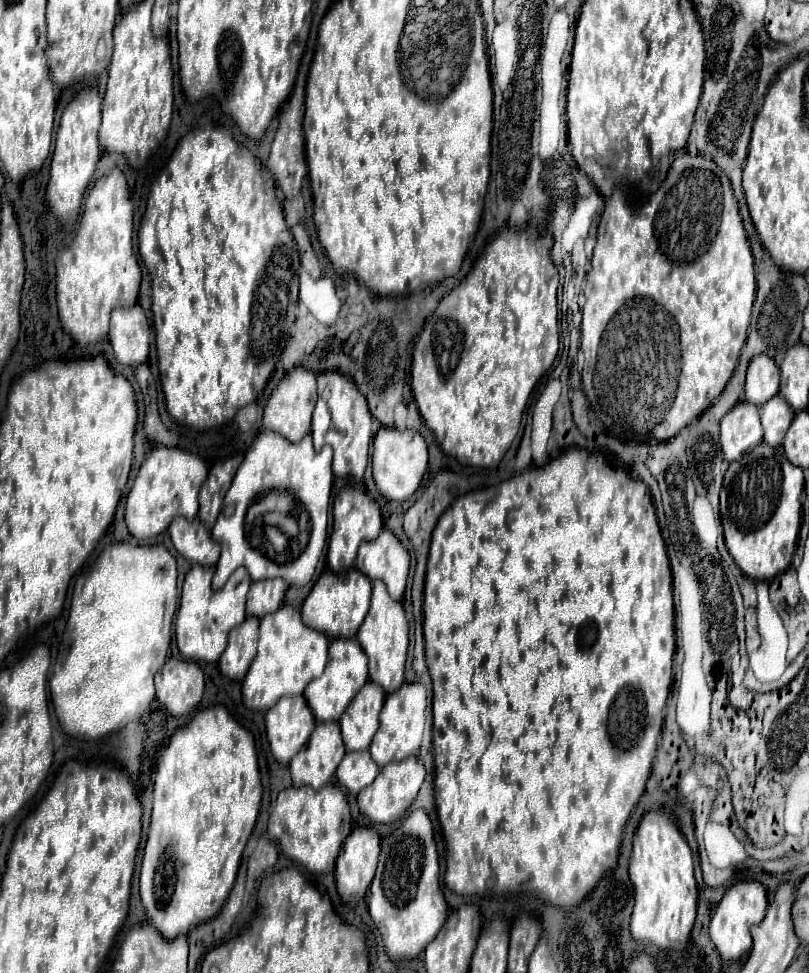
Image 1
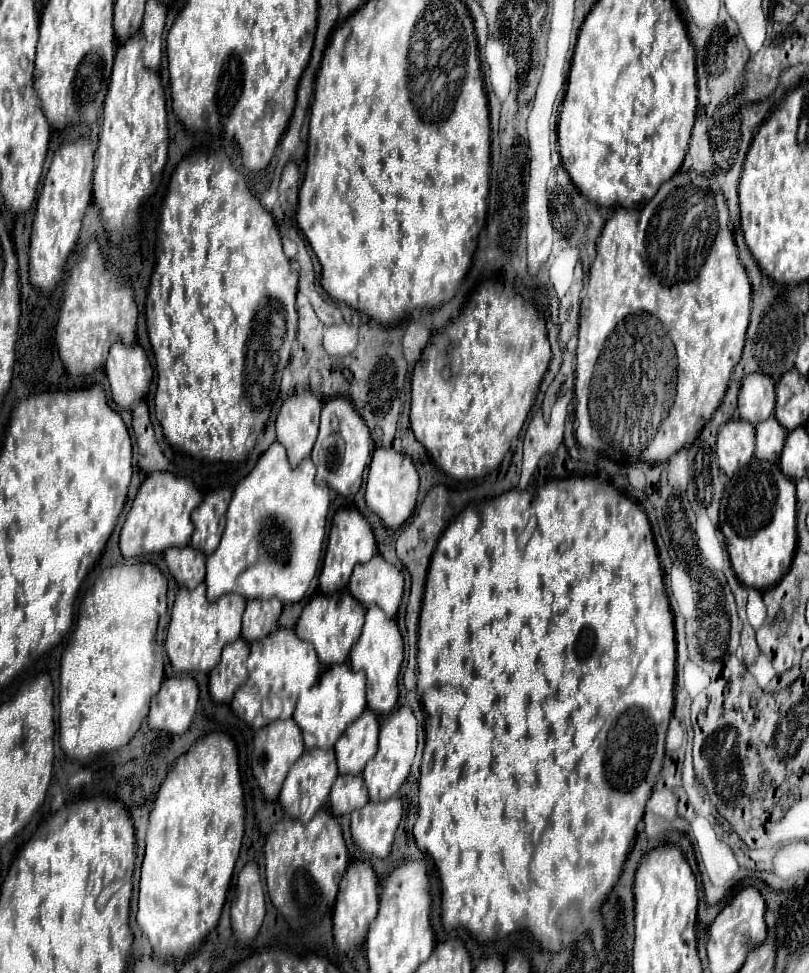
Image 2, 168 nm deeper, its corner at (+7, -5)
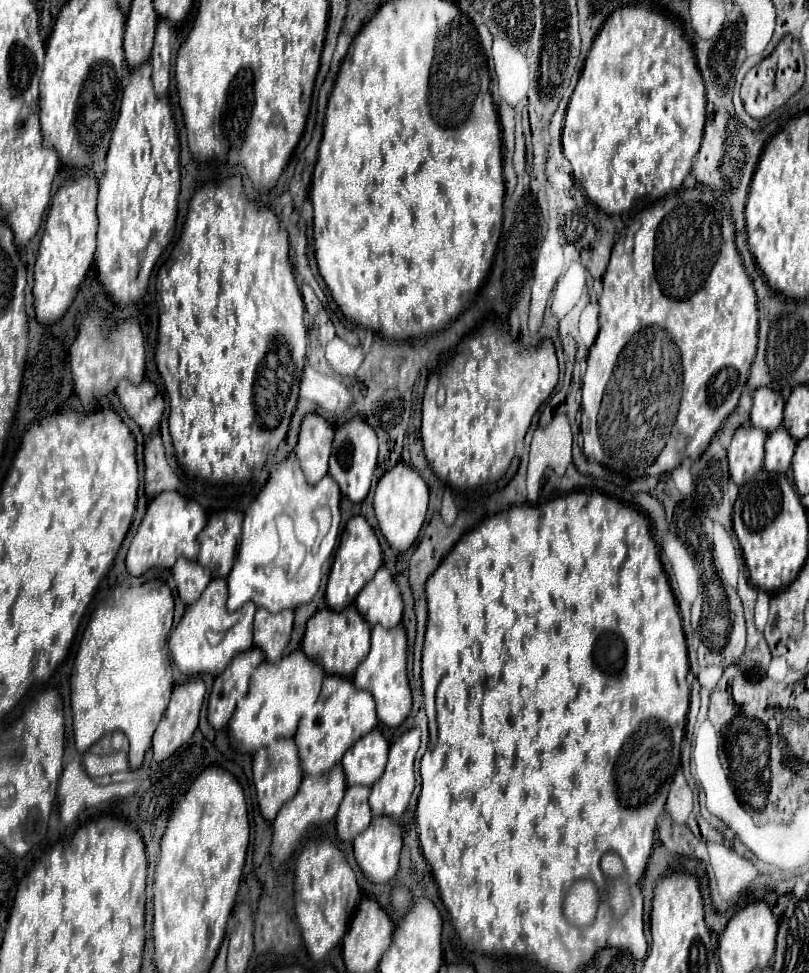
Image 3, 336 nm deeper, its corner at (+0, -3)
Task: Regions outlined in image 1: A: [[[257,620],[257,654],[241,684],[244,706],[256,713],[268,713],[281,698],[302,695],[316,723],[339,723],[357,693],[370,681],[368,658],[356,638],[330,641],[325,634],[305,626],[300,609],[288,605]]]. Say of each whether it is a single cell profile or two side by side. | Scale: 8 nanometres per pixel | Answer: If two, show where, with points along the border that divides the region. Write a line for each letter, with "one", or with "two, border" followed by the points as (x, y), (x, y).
A: two, border (330, 641), (326, 662), (322, 671), (304, 688), (302, 694)

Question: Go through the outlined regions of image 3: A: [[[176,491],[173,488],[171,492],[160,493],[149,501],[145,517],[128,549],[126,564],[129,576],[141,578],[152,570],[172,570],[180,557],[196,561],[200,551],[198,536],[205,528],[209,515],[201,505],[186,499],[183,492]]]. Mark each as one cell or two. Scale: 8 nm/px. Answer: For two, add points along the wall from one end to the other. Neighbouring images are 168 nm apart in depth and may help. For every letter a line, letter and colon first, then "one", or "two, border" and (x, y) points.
A: one

